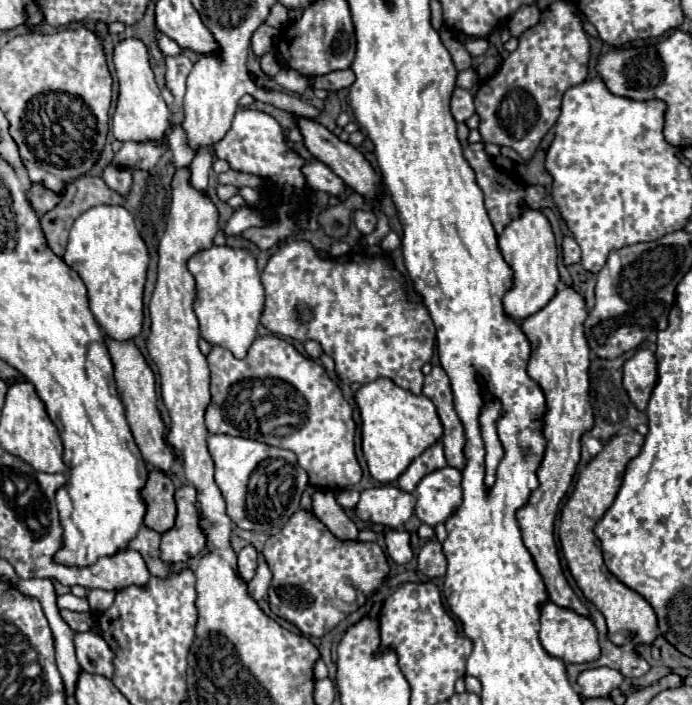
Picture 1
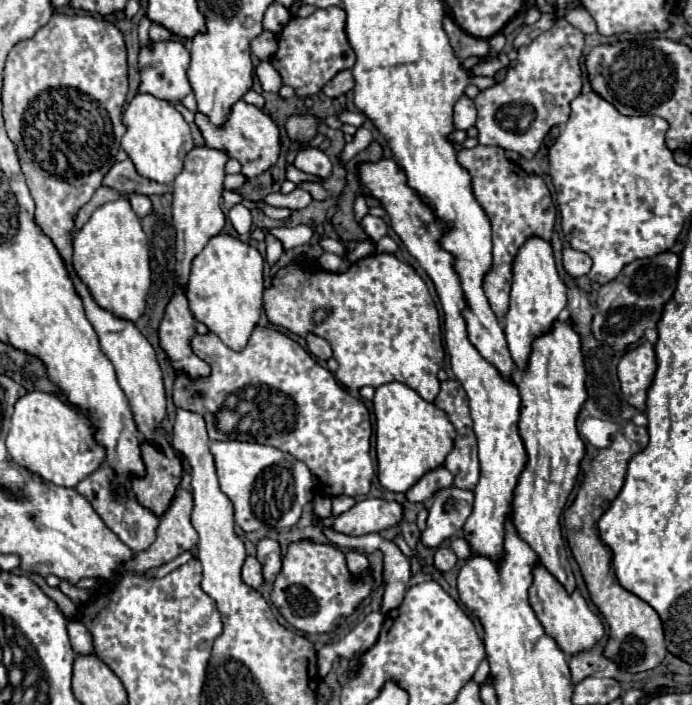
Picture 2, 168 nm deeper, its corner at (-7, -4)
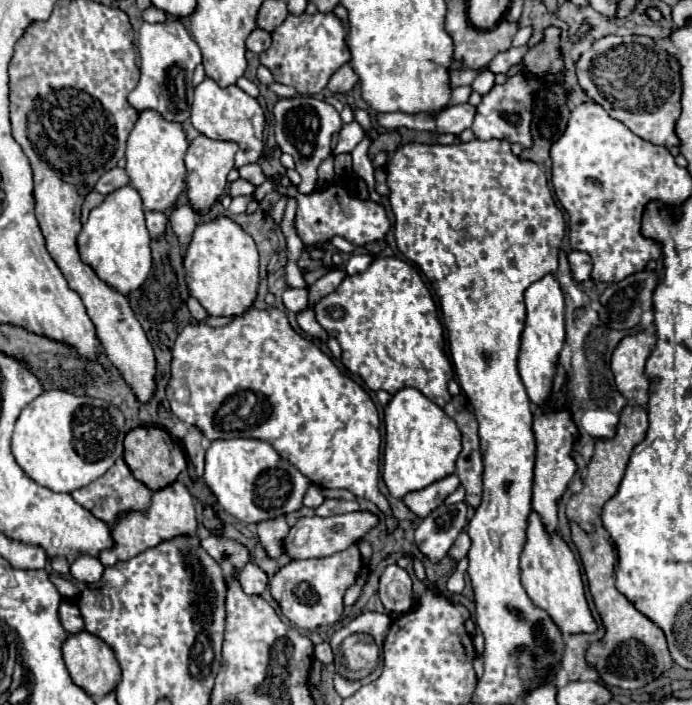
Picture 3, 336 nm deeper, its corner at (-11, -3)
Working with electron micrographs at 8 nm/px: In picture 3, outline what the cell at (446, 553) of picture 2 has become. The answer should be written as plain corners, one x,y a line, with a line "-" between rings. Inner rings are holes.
463,531
463,533
457,537
457,541
453,543
449,555
451,555
455,561
459,561
459,559
463,559
463,557
467,555
469,547
471,547
471,539
469,539
469,535

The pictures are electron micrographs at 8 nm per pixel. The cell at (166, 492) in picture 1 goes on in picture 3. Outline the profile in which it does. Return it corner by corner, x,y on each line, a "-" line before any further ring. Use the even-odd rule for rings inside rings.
135,427
125,435
125,463
133,471
133,475
143,481
151,491
167,487
177,479
177,475
187,467
185,455
177,441
159,427

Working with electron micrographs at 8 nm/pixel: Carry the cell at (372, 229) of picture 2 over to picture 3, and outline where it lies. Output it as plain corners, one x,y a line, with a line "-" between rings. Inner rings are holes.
343,181
327,183
323,189
315,189
309,195
301,195
295,189
289,189
289,191
283,189
283,191
297,197
297,211
295,211
293,227
307,249
325,247
335,235
361,247
373,241
381,241
385,233
389,231
389,219
387,219
383,205
371,199
363,201
359,197
349,195
349,191
343,189

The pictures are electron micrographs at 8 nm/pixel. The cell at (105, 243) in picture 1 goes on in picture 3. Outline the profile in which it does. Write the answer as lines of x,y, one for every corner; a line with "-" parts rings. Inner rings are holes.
129,185
109,193
103,203
91,209
89,219
77,237
77,243
81,259
93,267
99,279
115,287
119,293
127,295
129,291
141,287
151,271
151,235
145,227
139,193

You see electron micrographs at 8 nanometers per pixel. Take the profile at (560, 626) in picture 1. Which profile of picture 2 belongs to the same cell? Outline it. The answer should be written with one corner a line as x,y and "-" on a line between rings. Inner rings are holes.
537,566
533,570
533,586
529,588
529,600
547,636
551,636
557,642
557,646
569,656
591,650
605,634
601,618
589,610
583,596
579,592
567,594
565,588
543,566

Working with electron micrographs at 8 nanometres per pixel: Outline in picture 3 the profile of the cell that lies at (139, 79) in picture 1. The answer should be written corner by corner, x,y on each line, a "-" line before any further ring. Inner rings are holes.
143,111
127,139
127,175
131,185
139,191
143,199
143,207
147,211
169,211
175,209
179,195
185,191
185,163
183,157
187,153
187,139
183,127
179,123
165,121
157,111

